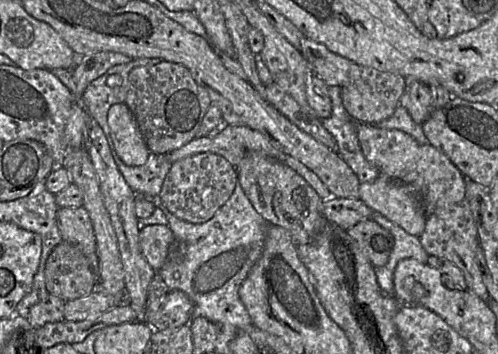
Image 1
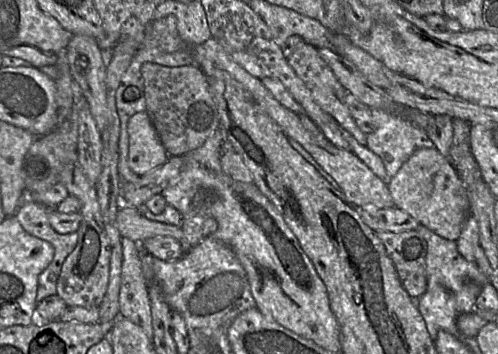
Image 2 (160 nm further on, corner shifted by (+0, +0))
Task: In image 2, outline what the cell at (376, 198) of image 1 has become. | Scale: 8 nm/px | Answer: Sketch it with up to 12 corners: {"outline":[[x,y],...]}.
{"outline":[[418,149],[387,182],[394,207],[456,241],[469,190],[448,157]]}

